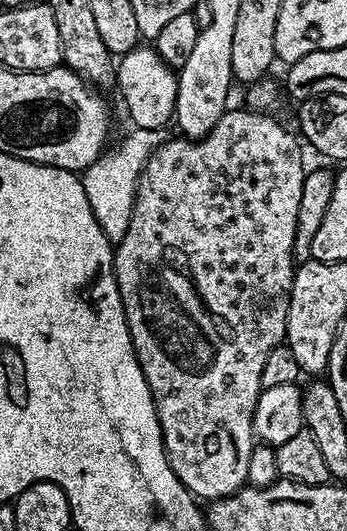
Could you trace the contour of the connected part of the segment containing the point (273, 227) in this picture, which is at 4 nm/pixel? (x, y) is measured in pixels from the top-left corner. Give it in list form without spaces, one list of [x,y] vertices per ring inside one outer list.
[[[229,108],[205,138],[175,136],[176,138],[169,137],[165,140],[157,150],[153,150],[142,168],[140,179],[136,181],[130,226],[114,246],[116,283],[120,289],[122,308],[136,359],[146,376],[146,384],[156,405],[156,415],[158,424],[162,428],[162,440],[168,463],[174,476],[178,476],[181,484],[200,500],[225,498],[249,481],[248,465],[251,462],[253,465],[254,462],[252,417],[262,389],[260,385],[262,370],[274,348],[285,341],[286,316],[290,308],[294,273],[292,260],[294,232],[298,224],[298,204],[302,204],[302,184],[306,165],[304,166],[304,158],[300,155],[301,143],[297,135],[295,133],[292,135],[282,123],[275,122],[272,117],[271,113],[259,110]]]

